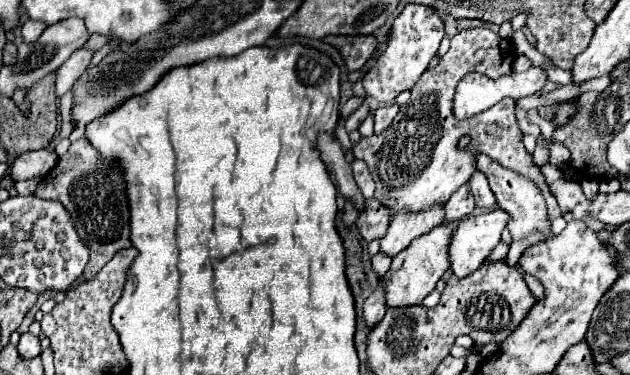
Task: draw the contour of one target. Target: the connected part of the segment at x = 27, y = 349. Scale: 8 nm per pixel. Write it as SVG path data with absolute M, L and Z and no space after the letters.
M30 333L20 335L20 343L18 343L18 353L20 353L20 357L32 359L32 357L40 355L40 351L42 351L42 347L40 347L40 337L30 335Z

